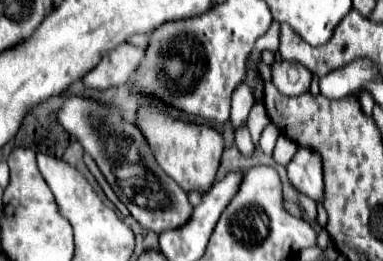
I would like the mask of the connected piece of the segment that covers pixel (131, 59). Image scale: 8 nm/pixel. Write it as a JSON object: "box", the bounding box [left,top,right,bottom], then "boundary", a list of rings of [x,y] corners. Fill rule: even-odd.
{"box":[81,43,143,91],"boundary":[[[123,43],[121,47],[111,51],[111,55],[103,55],[99,67],[91,69],[89,75],[83,75],[81,83],[89,89],[101,89],[101,91],[111,87],[121,87],[127,83],[127,79],[133,77],[141,57],[143,57],[141,47]]]}

